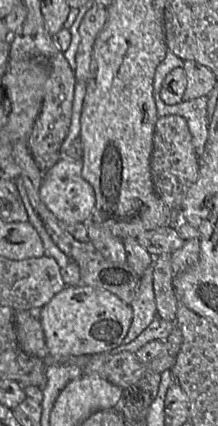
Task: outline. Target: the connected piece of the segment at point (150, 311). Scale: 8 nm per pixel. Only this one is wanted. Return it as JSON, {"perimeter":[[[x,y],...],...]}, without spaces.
{"perimeter":[[[148,268],[141,276],[139,288],[129,303],[133,318],[122,345],[137,338],[158,316],[154,289],[152,287],[152,269]]]}

